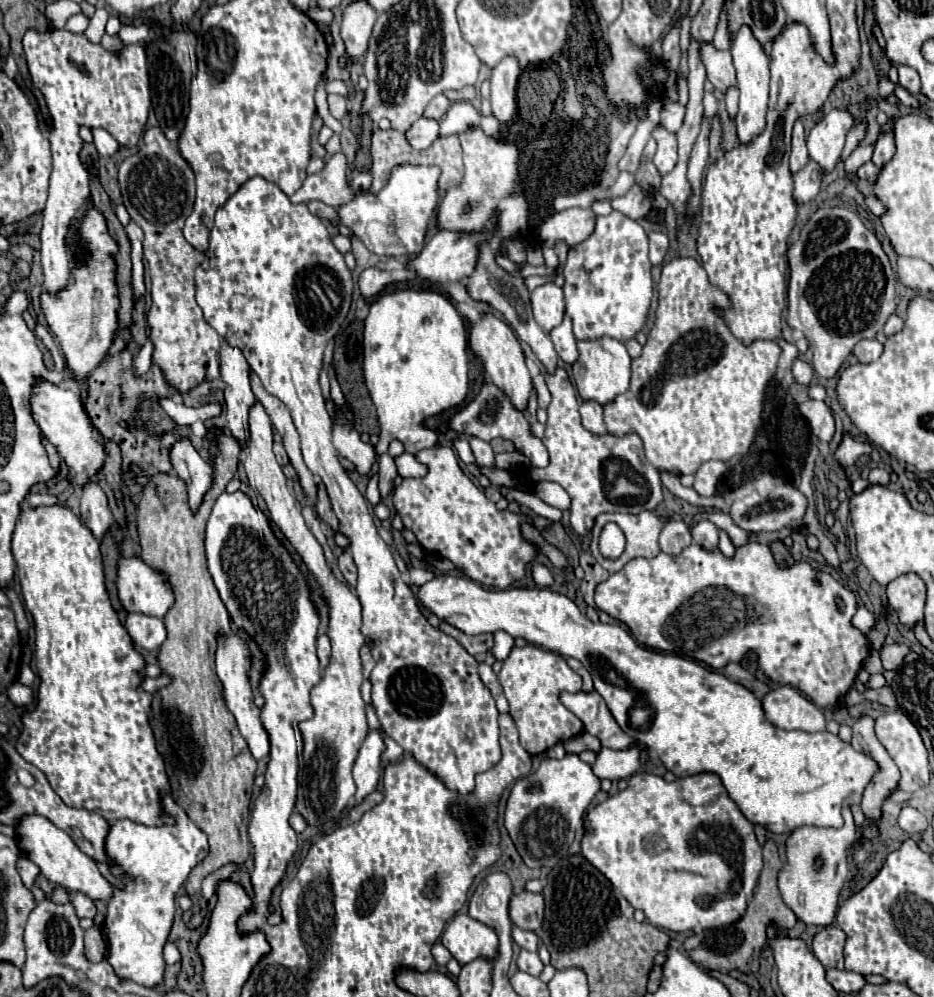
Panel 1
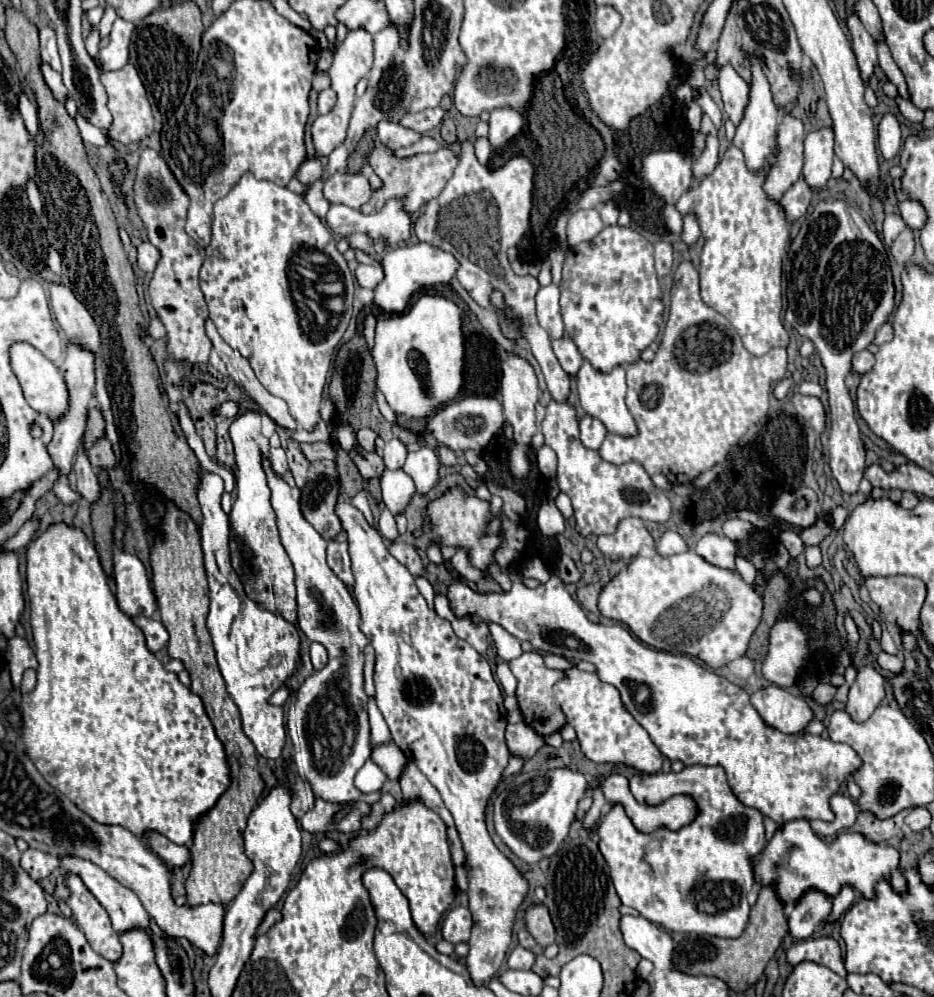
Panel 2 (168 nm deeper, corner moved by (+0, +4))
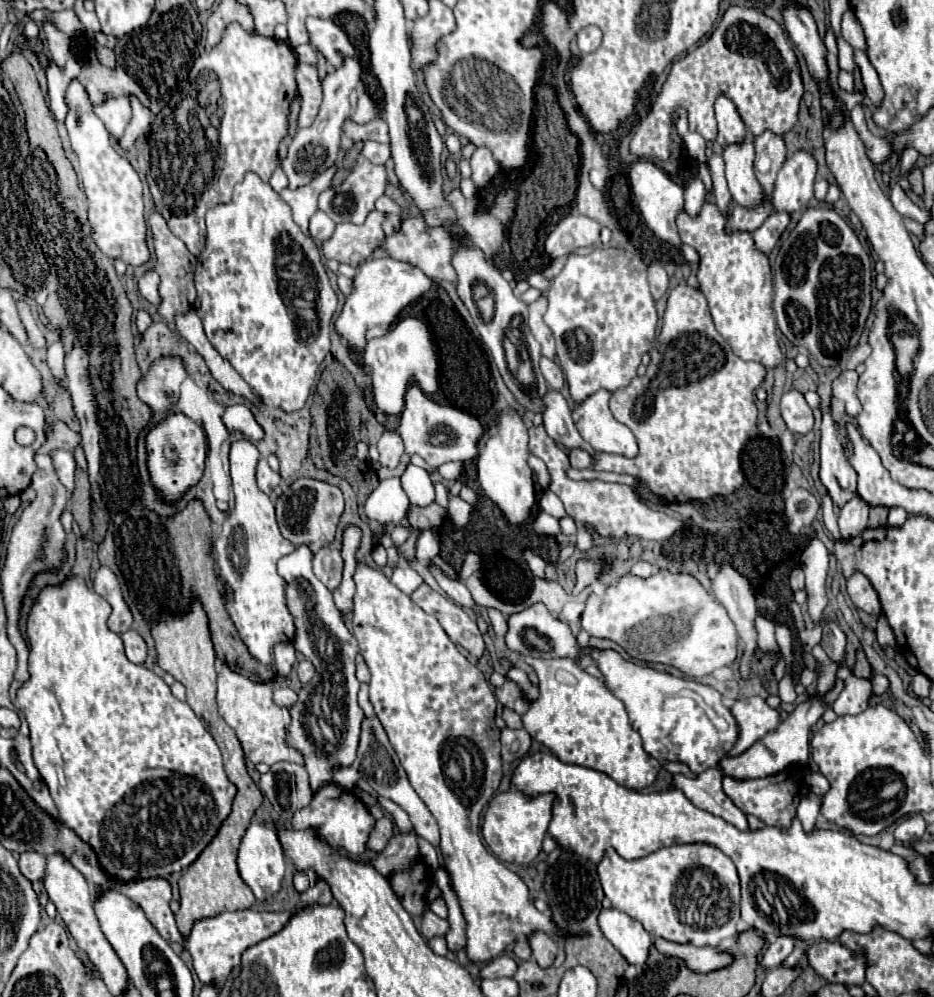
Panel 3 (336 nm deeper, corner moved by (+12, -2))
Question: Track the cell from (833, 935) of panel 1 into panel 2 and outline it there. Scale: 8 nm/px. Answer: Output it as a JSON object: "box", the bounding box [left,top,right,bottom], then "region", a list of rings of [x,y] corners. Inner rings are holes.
{"box":[787,936,847,978],"region":[[[829,936],[809,938],[809,940],[803,940],[803,942],[789,946],[787,964],[795,966],[801,962],[815,962],[815,964],[827,966],[829,970],[833,970],[835,974],[839,974],[843,978],[847,976],[847,970],[843,966],[843,958],[841,958],[841,948]]]}

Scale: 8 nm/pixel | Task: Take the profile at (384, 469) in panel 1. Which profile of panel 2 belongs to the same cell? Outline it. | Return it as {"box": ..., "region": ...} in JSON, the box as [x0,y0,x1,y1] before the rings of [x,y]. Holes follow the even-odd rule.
{"box":[383,438,407,470],"region":[[[391,438],[385,444],[385,456],[383,456],[385,466],[389,470],[397,470],[399,466],[405,464],[405,458],[407,458],[407,444],[401,442],[399,438]]]}

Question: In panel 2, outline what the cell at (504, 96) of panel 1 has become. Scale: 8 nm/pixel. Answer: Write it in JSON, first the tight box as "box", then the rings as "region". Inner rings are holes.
{"box":[489,108,523,150],"region":[[[497,108],[489,118],[489,142],[495,150],[501,150],[523,126],[523,116],[511,108]]]}

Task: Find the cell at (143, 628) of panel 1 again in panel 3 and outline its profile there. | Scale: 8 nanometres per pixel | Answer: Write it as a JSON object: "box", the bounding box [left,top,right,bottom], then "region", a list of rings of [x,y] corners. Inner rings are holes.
{"box":[121,630,147,664],"region":[[[127,630],[121,634],[123,642],[125,642],[125,654],[131,662],[135,664],[143,664],[143,660],[147,658],[147,644],[145,640],[135,632],[135,630]]]}

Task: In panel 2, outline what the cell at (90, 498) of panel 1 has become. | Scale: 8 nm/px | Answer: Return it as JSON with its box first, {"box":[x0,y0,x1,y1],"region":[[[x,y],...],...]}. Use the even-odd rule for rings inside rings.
{"box":[73,452,99,502],"region":[[[77,452],[77,458],[75,458],[75,464],[73,464],[73,472],[77,474],[77,492],[89,500],[89,502],[95,502],[99,498],[99,482],[97,482],[97,474],[95,470],[91,468],[85,452]]]}

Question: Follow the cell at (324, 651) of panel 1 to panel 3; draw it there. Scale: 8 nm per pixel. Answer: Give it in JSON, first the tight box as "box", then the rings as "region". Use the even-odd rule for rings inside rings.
{"box":[297,660,315,684],"region":[[[303,660],[303,662],[299,662],[299,666],[297,666],[297,674],[299,674],[299,680],[305,684],[305,682],[309,682],[309,680],[313,678],[315,668],[313,668],[313,664],[311,664],[309,660]]]}

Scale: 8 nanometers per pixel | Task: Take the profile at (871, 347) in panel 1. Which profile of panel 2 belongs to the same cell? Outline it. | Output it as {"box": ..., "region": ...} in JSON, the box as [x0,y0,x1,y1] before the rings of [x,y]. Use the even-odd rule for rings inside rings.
{"box":[853,350,875,374],"region":[[[861,350],[861,352],[857,352],[857,354],[853,356],[853,372],[857,372],[857,374],[865,374],[865,372],[871,370],[873,362],[875,362],[873,354],[871,354],[869,350]]]}

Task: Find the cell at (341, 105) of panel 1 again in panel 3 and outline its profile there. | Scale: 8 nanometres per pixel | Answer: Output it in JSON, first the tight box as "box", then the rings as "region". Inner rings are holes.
{"box":[297,64,321,128],"region":[[[299,64],[297,66],[297,86],[301,96],[301,112],[299,112],[299,128],[309,126],[321,104],[321,84],[319,84],[319,72],[313,64]]]}

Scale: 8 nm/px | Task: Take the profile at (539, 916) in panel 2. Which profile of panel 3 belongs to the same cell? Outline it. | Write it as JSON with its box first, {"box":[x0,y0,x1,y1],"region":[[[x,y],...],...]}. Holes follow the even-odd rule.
{"box":[529,932,557,968],"region":[[[533,932],[529,936],[529,944],[533,950],[533,958],[541,968],[547,968],[553,964],[557,956],[557,942],[551,936],[547,936],[545,932]]]}

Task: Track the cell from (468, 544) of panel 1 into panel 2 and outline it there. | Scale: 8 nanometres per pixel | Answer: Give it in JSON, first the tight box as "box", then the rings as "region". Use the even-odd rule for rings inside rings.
{"box":[425,490,501,570],"region":[[[451,490],[439,500],[431,502],[425,510],[425,516],[431,522],[431,536],[435,540],[441,540],[447,546],[457,546],[457,548],[469,548],[471,552],[471,564],[475,568],[485,570],[489,562],[495,560],[495,550],[501,546],[501,536],[485,536],[487,522],[489,522],[489,502],[483,502],[475,496],[465,496],[461,490]]]}

